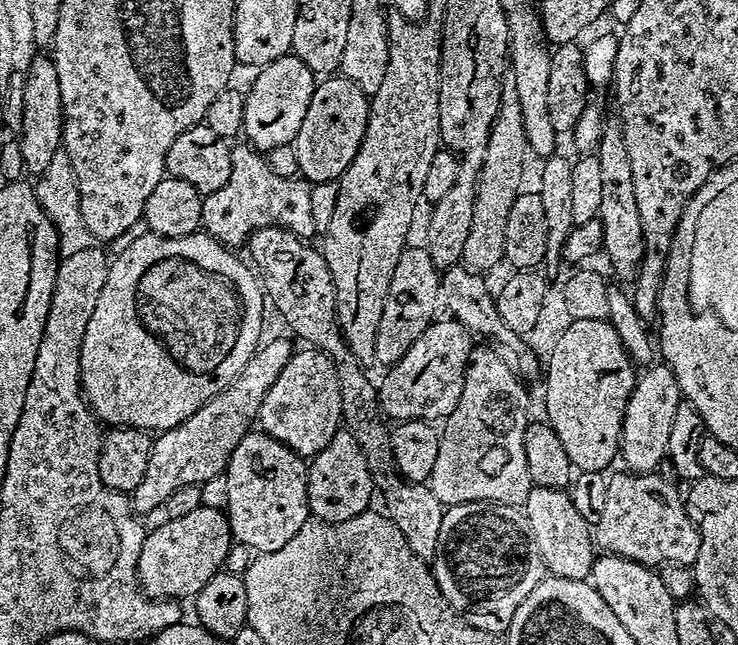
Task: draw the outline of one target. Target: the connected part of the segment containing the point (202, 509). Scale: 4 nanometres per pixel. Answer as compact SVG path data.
M199 506L182 514L182 518L174 518L165 524L155 525L145 535L136 559L136 579L141 593L153 600L181 598L180 596L195 597L196 593L202 590L202 586L206 586L206 582L210 582L210 578L214 578L214 574L221 571L233 543L232 532L228 529L227 517L219 507Z

